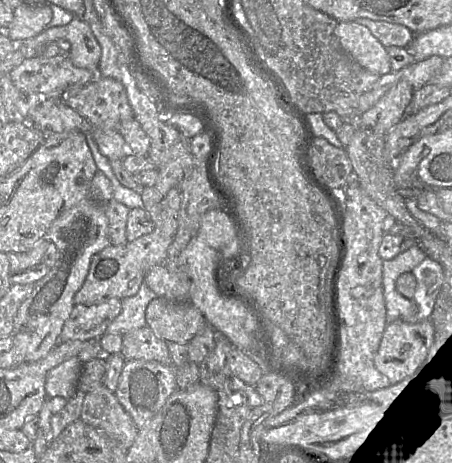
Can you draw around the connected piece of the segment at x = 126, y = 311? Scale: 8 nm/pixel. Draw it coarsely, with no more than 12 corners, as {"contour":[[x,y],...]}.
{"contour":[[143,282],[136,295],[122,299],[122,311],[106,333],[146,327],[148,304],[158,298]]}

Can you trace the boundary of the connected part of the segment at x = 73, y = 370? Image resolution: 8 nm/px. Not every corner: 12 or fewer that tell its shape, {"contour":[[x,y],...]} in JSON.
{"contour":[[73,356],[46,375],[48,398],[71,399],[82,362]]}

